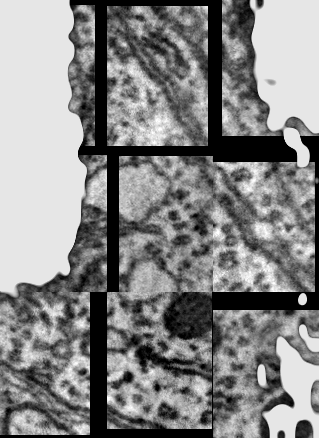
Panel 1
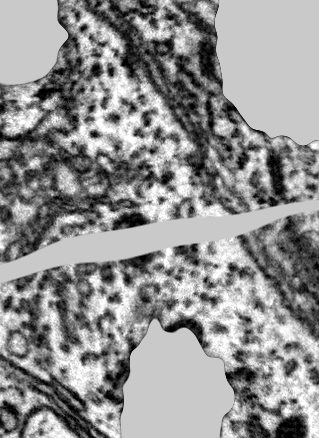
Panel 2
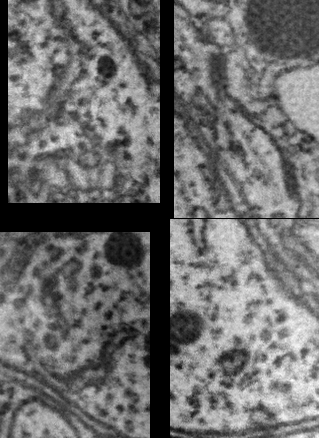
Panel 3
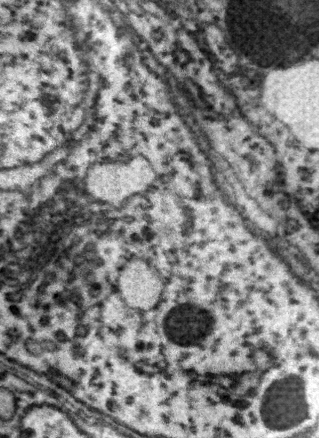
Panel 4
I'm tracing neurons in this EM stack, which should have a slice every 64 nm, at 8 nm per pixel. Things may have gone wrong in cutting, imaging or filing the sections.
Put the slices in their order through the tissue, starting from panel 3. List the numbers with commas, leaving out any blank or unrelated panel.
3, 2, 4, 1

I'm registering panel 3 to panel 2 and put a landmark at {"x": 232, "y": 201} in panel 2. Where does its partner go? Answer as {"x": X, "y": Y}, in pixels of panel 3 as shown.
{"x": 248, "y": 209}

